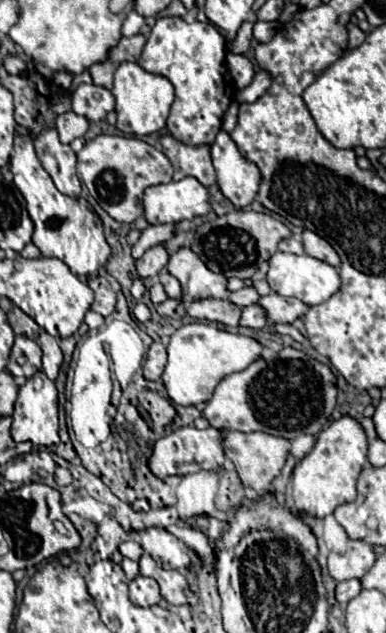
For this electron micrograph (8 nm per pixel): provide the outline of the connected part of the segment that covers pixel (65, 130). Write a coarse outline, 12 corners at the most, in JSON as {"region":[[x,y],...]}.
{"region":[[75,112],[59,114],[55,128],[63,144],[85,136],[89,120]]}

